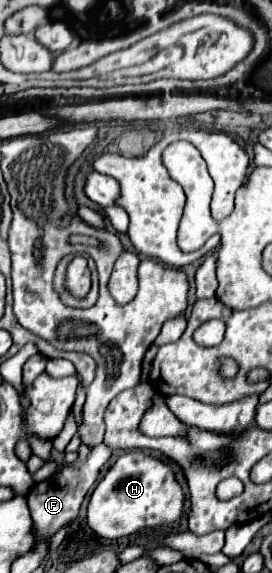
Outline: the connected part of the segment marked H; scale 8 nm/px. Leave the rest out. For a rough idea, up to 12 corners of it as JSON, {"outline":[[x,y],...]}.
{"outline":[[130,451],[88,503],[104,539],[176,523],[170,465]]}

